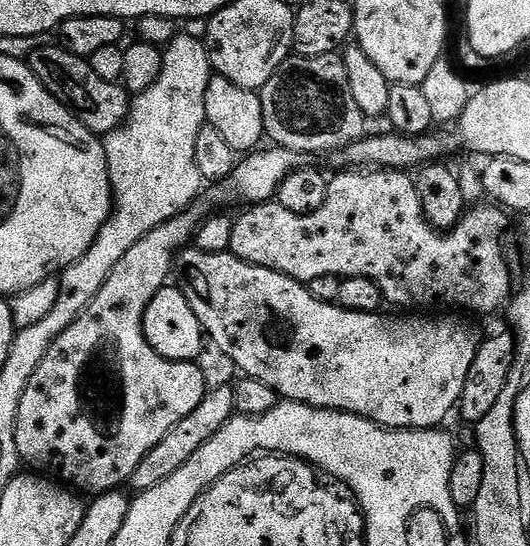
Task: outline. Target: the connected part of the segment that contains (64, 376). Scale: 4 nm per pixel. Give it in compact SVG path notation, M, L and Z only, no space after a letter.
M205 198L199 199L189 210L180 213L179 216L174 216L160 226L156 226L144 238L140 238L140 242L136 242L136 246L132 246L132 250L128 250L128 254L124 254L124 258L120 258L120 262L116 262L116 270L110 275L108 282L104 282L100 294L96 294L96 298L92 298L92 302L82 311L81 316L76 318L76 322L72 322L72 326L68 326L68 330L64 330L64 334L60 334L60 338L56 338L56 342L52 342L48 354L44 356L44 362L40 362L40 366L37 366L31 381L28 382L27 389L24 390L23 397L20 398L19 413L16 414L16 450L19 461L25 467L26 464L30 467L27 469L38 474L45 474L47 477L69 486L75 493L87 492L87 497L90 498L101 496L103 492L121 489L129 481L136 466L140 466L140 458L144 458L148 454L148 450L152 450L152 446L156 446L156 442L160 442L160 438L164 438L164 434L168 434L168 430L172 430L172 426L176 426L176 422L188 418L188 414L192 414L192 410L196 410L196 406L200 406L200 402L206 397L208 383L206 384L205 374L197 368L199 365L189 360L165 360L160 354L156 354L156 350L152 350L152 346L146 341L142 323L148 302L152 302L152 298L156 298L159 290L167 287L169 280L166 279L169 278L170 271L172 273L175 271L176 253L185 249L195 239L198 229L202 227L211 212L209 202Z

